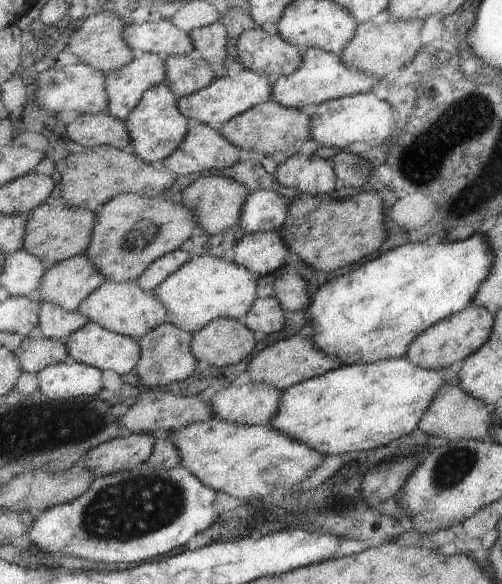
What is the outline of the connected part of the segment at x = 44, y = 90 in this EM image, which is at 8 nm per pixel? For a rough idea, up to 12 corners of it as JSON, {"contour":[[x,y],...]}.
{"contour":[[78,63],[40,72],[46,111],[108,112],[106,75]]}

